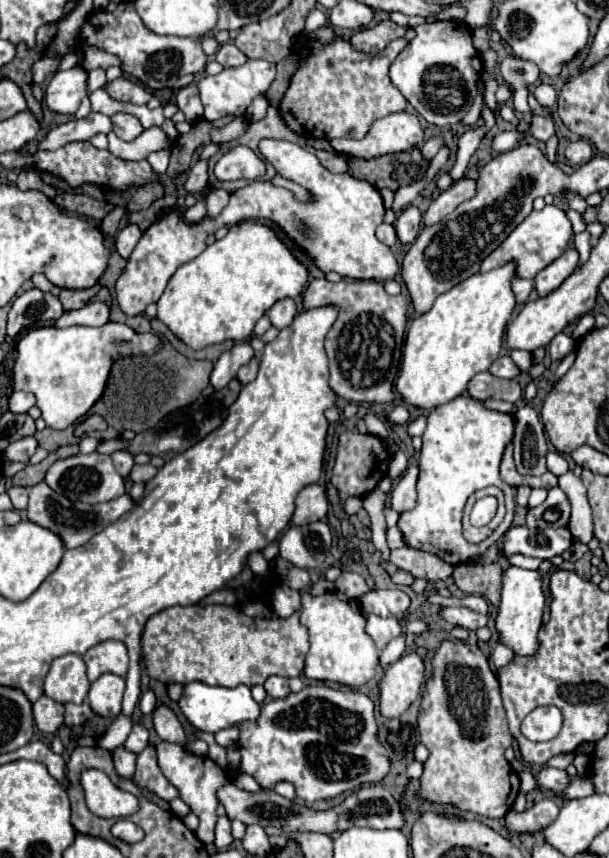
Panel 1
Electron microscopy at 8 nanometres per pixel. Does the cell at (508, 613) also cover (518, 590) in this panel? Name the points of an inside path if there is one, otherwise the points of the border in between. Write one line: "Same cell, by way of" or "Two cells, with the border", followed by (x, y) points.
Same cell, by way of (515, 602)

